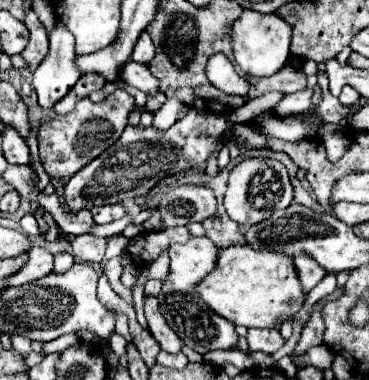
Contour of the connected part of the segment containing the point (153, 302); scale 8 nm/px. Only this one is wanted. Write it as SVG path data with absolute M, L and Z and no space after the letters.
M147 297L145 299L145 317L147 317L147 325L149 325L149 331L151 335L155 337L155 341L159 343L159 347L165 351L165 353L179 353L181 351L181 339L177 337L177 333L165 323L163 315L159 313L159 305L157 305L157 299L155 297Z

